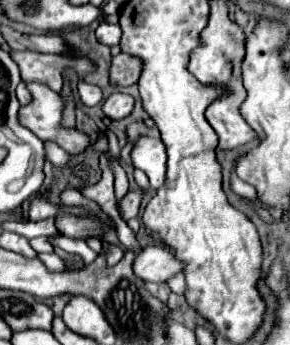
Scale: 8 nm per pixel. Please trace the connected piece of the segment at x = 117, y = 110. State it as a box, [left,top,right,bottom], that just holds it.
[101,94,133,120]

